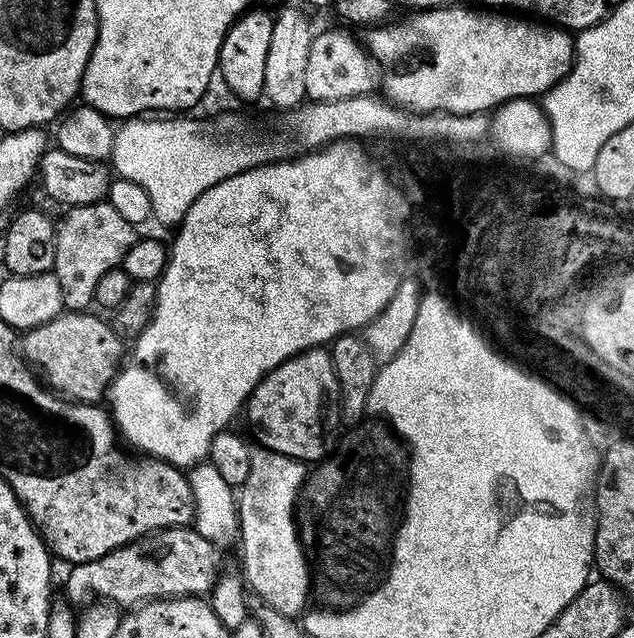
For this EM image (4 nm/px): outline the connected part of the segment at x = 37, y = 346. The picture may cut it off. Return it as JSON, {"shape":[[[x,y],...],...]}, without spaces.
{"shape":[[[65,310],[42,326],[27,329],[18,344],[25,361],[38,370],[47,387],[81,402],[95,401],[98,384],[111,385],[122,367],[121,341],[115,328],[94,313]]]}

